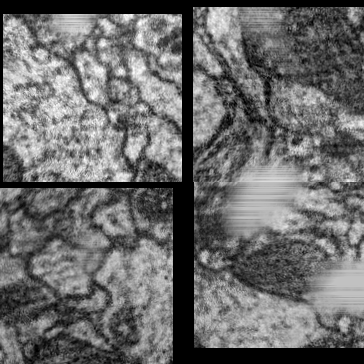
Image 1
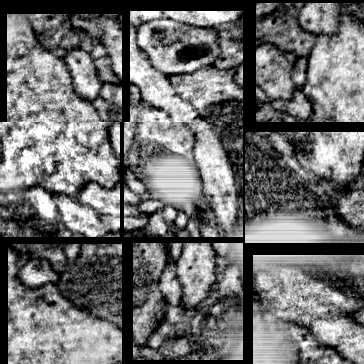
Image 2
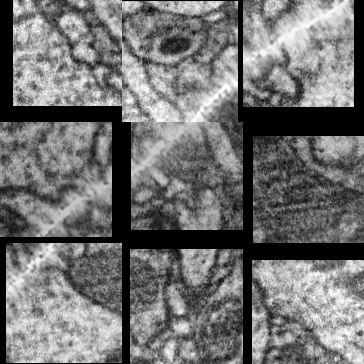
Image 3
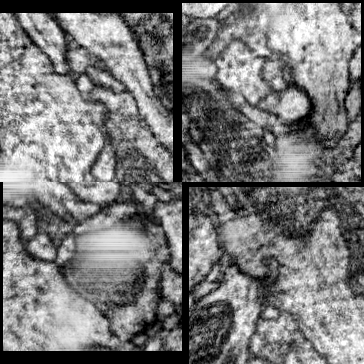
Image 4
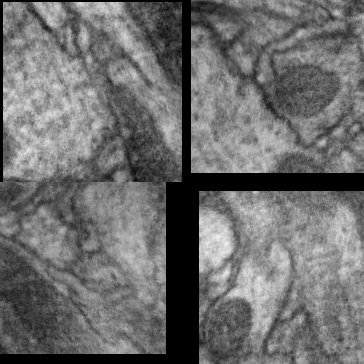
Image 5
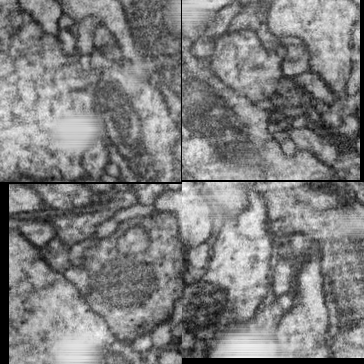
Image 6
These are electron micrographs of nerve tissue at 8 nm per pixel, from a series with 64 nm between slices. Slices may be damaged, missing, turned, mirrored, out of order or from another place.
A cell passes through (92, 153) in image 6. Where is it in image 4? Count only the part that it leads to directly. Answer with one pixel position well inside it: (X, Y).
(104, 172)

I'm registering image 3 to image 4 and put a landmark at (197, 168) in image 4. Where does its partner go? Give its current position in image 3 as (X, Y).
(211, 138)

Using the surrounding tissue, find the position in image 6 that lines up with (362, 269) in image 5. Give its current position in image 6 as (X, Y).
(346, 259)

